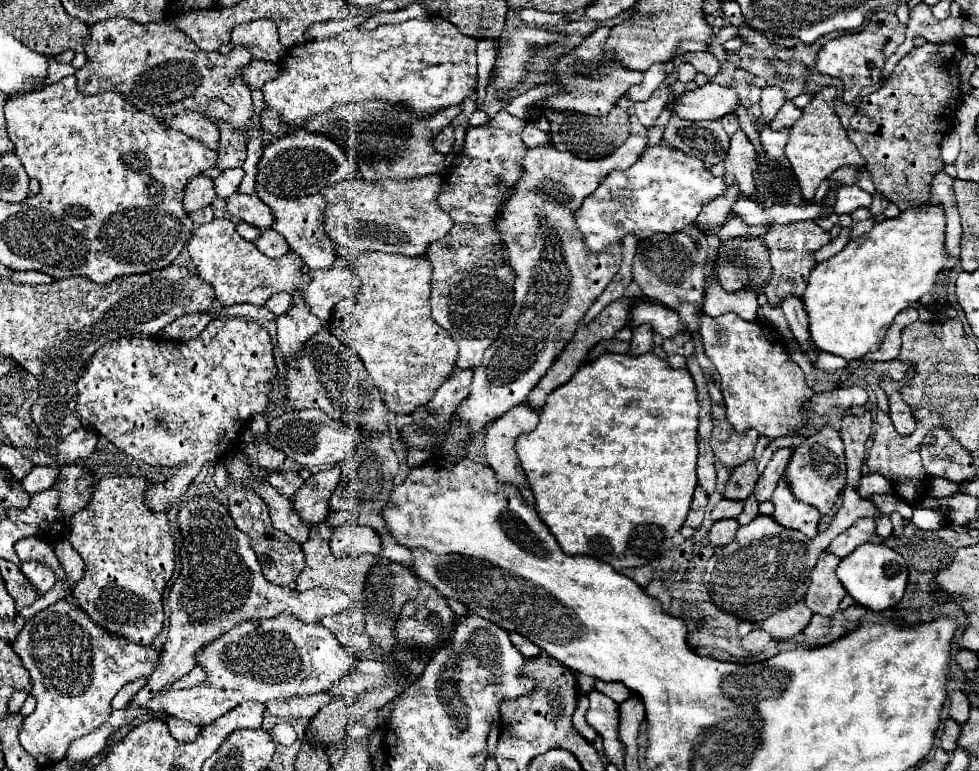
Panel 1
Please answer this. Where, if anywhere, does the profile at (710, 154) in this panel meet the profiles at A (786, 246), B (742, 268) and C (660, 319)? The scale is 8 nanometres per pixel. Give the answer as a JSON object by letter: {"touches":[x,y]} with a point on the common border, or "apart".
{"A":"apart","B":"apart","C":"apart"}

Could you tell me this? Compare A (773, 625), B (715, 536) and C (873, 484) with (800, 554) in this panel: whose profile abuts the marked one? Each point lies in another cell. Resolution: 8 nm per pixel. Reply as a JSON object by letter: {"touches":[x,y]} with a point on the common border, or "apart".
{"A":{"touches":[780,610]},"B":{"touches":[729,543]},"C":{"touches":[862,496]}}

